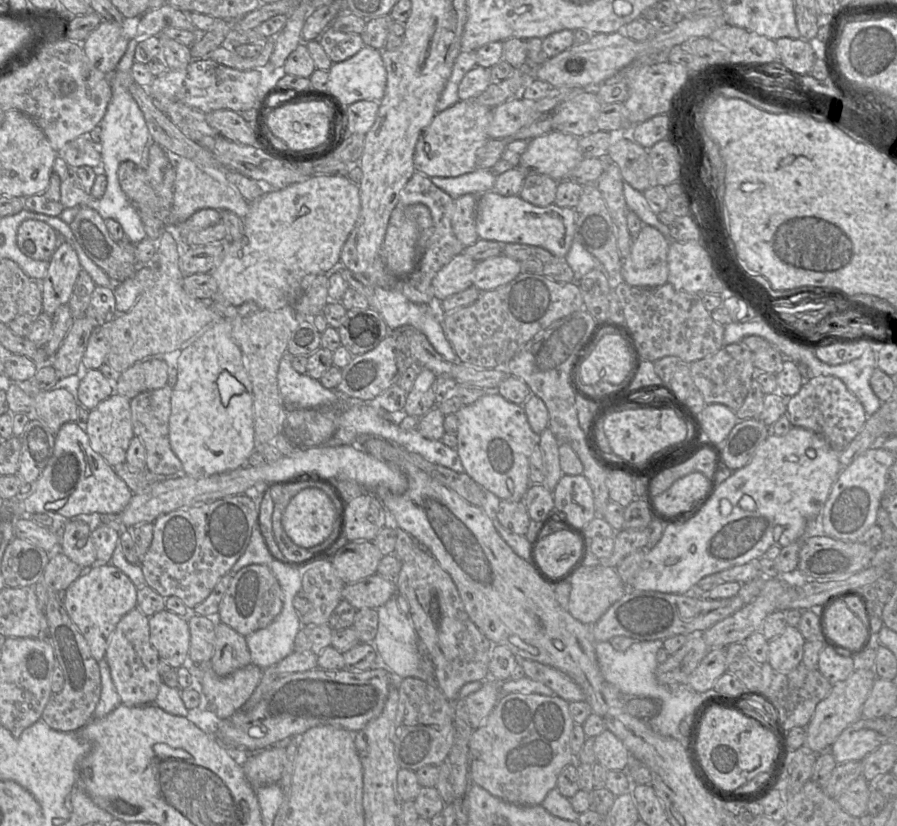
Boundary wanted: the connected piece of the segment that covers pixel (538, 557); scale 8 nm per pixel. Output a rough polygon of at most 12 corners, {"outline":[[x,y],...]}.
{"outline":[[564,529],[535,542],[531,560],[553,579],[573,565],[578,536]]}

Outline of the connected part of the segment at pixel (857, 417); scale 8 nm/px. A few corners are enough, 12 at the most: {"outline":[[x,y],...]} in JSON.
{"outline":[[835,376],[804,380],[787,399],[794,427],[838,453],[867,420]]}

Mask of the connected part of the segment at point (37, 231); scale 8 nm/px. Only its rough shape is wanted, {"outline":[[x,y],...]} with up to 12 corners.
{"outline":[[28,219],[17,244],[29,258],[49,261],[57,249],[56,231]]}

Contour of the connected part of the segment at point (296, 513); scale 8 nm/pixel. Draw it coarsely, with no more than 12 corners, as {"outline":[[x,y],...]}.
{"outline":[[310,487],[290,500],[282,525],[310,549],[331,535],[331,498]]}

